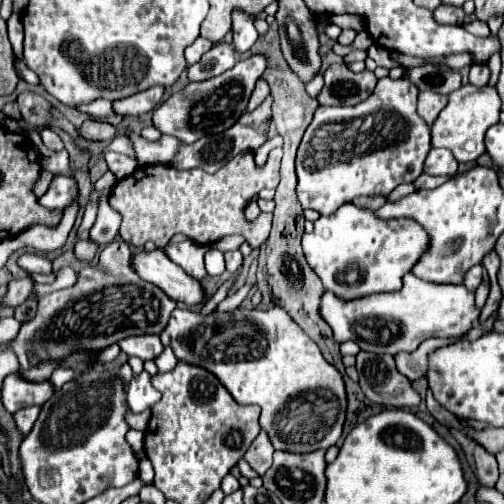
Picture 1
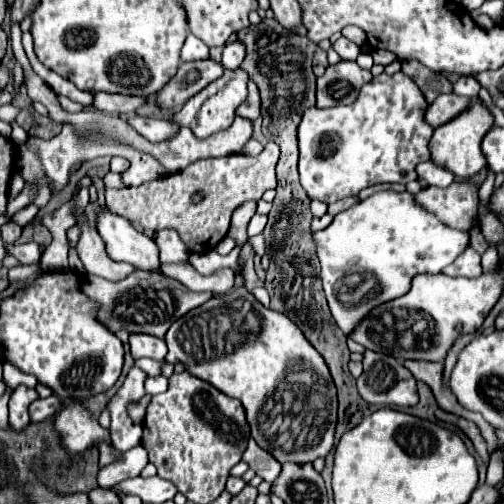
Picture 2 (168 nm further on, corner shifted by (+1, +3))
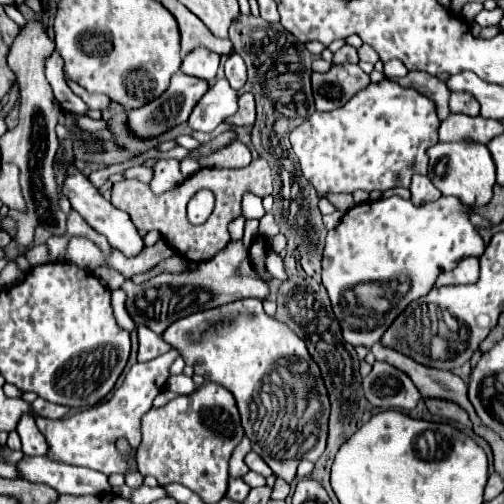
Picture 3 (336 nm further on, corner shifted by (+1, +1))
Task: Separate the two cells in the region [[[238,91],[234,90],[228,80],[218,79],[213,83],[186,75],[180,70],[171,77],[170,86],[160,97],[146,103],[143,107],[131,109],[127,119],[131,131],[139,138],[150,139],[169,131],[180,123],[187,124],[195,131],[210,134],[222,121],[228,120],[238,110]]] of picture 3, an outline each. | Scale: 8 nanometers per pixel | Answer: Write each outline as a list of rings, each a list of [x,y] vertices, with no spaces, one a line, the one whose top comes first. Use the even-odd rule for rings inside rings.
[[[180,70],[171,77],[170,86],[160,95],[160,97],[146,103],[143,107],[131,109],[127,113],[127,119],[131,131],[139,138],[150,139],[154,136],[159,136],[165,131],[169,131],[174,126],[187,121],[190,112],[194,106],[208,91],[210,86],[209,81],[194,77],[193,75],[186,75]]]
[[[225,78],[210,83],[208,91],[190,112],[187,124],[194,132],[212,133],[222,121],[236,113],[238,98],[238,91]]]

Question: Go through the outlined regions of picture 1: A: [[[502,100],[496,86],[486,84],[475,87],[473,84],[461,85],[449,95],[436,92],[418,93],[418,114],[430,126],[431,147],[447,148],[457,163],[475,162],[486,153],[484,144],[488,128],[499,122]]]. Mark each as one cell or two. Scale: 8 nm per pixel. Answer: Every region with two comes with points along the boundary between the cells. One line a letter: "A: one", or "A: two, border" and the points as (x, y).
A: two, border (448, 95), (447, 103), (440, 110), (430, 127)

